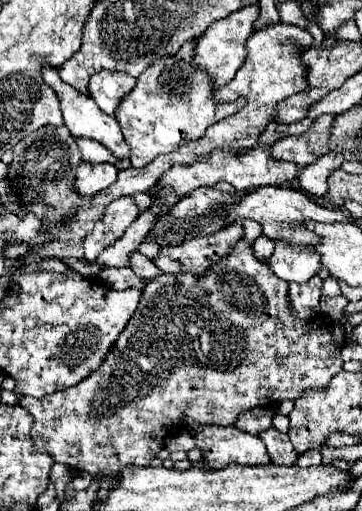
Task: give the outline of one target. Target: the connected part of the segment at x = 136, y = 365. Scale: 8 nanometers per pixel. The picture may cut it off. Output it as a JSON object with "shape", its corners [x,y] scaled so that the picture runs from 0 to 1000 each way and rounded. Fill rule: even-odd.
{"shape":[[[688,429],[688,432],[671,432],[671,444],[677,444],[671,476],[660,476],[638,499],[627,499],[622,507],[594,515],[566,538],[544,542],[544,538],[517,538],[517,534],[511,538],[450,534],[434,546],[406,550],[406,562],[401,562],[401,569],[390,577],[378,613],[351,632],[345,648],[334,652],[334,659],[323,663],[323,671],[301,687],[301,695],[290,699],[285,714],[268,726],[257,726],[235,746],[224,746],[207,757],[191,757],[180,765],[157,765],[146,773],[124,773],[119,781],[58,777],[52,793],[91,812],[86,855],[91,855],[91,867],[97,867],[97,875],[108,883],[135,886],[152,906],[169,906],[180,914],[202,914],[213,922],[246,922],[251,930],[279,926],[285,937],[307,937],[345,910],[378,910],[378,914],[412,910],[434,894],[445,875],[456,871],[461,851],[472,843],[483,843],[483,840],[550,836],[550,832],[610,832],[610,836],[644,832],[666,804],[688,804],[688,800],[704,800],[704,796],[738,796],[743,785],[749,785],[749,793],[765,793],[782,781],[809,781],[815,785],[815,781],[826,781],[837,773],[837,765],[854,765],[854,761],[881,765],[887,757],[903,757],[903,750],[931,730],[942,730],[948,706],[936,703],[936,691],[920,679],[914,636],[903,636],[903,628],[887,624],[887,620],[876,620],[876,624],[865,624],[854,632],[809,624],[809,616],[798,613],[798,593],[793,593],[793,554],[782,546],[771,546],[765,538],[754,538],[754,530],[699,499],[693,476],[721,460],[721,440],[710,432]]]}

